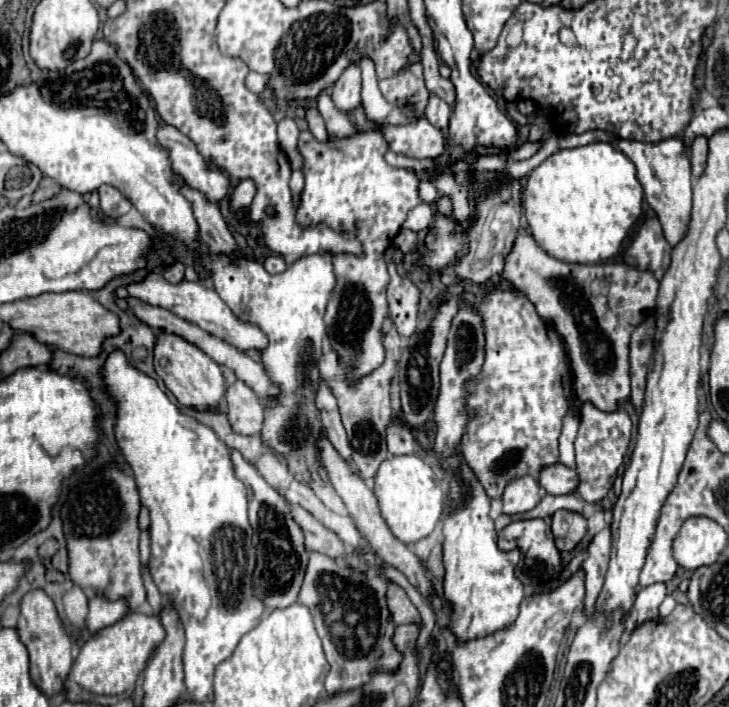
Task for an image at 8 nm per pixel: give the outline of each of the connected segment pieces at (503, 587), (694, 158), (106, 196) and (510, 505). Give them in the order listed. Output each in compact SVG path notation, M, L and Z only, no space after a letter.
M456 456L446 458L440 464L444 470L458 470L460 478L464 478L470 486L470 494L464 502L464 508L456 508L456 504L448 504L444 516L444 598L450 602L450 628L460 642L488 636L508 624L512 624L518 616L520 602L524 598L524 584L514 574L514 568L520 562L520 552L510 550L504 552L496 546L496 530L494 520L490 518L490 498L484 488L474 478L468 464Z
M698 136L690 148L690 164L692 164L692 178L702 176L706 168L708 158L708 140L704 136Z
M100 186L98 194L100 194L100 208L110 218L124 216L130 210L130 206L132 206L128 202L128 198L122 196L122 192L116 190L116 188L112 188L112 186Z
M532 476L518 478L504 488L502 494L502 512L504 514L522 514L532 510L542 498L538 480Z

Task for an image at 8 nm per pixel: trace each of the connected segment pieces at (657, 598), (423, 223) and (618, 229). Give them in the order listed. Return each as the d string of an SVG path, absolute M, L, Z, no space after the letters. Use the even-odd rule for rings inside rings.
M660 582L646 586L638 592L636 602L634 602L634 608L638 612L638 626L648 620L658 618L658 608L660 608L664 596L666 596L666 584L660 584Z
M418 204L416 208L412 208L402 224L402 228L410 228L414 232L420 232L420 230L426 230L432 222L434 214L432 214L432 206L430 204Z
M590 142L580 148L558 150L534 168L524 188L522 206L528 228L542 250L562 262L596 264L612 258L620 250L624 238L642 212L642 196L642 184L636 178L634 162L610 142Z

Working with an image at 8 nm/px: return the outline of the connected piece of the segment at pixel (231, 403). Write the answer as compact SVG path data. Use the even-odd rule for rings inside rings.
M238 380L226 390L226 416L236 434L260 434L264 422L264 406L252 388Z

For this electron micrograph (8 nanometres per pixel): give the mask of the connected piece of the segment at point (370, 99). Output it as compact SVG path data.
M370 58L360 60L360 70L362 70L362 106L366 118L376 124L406 124L408 118L400 112L400 108L386 102L384 96L380 94L376 70Z

